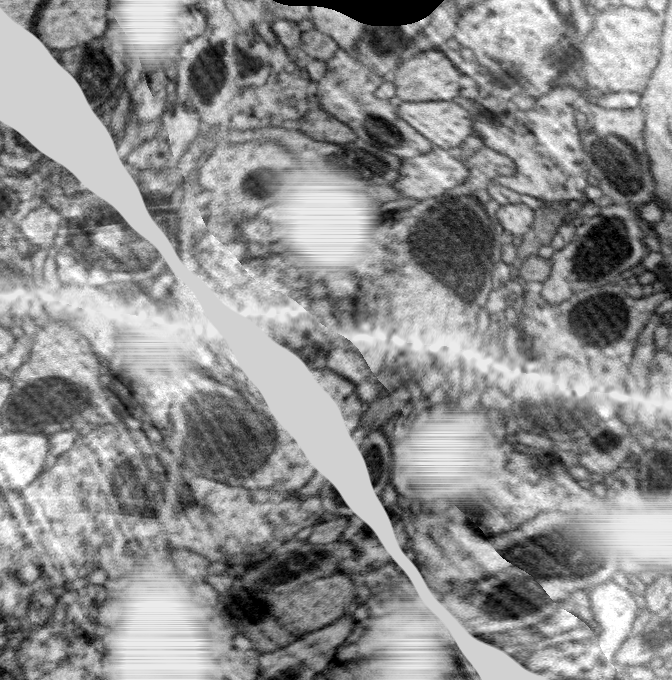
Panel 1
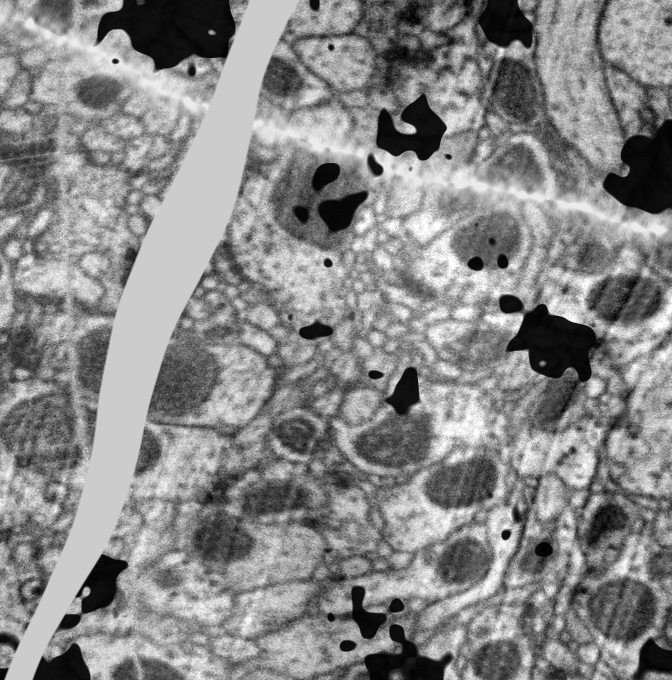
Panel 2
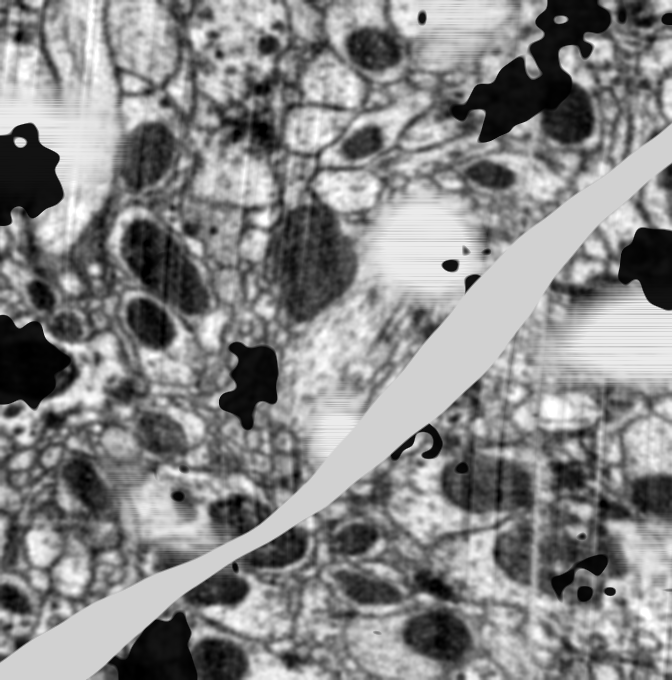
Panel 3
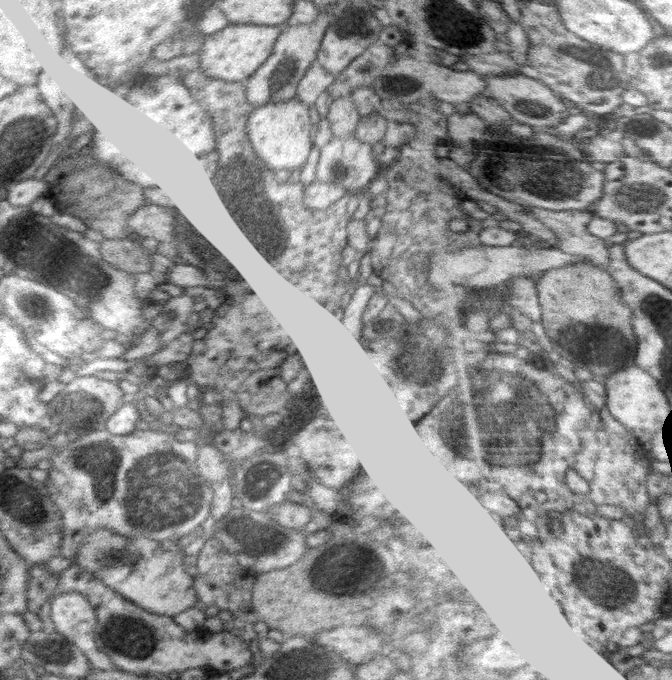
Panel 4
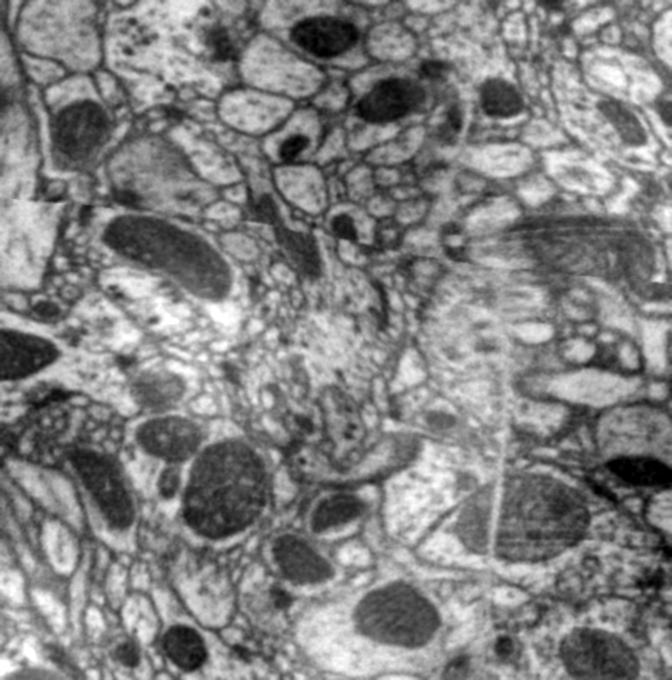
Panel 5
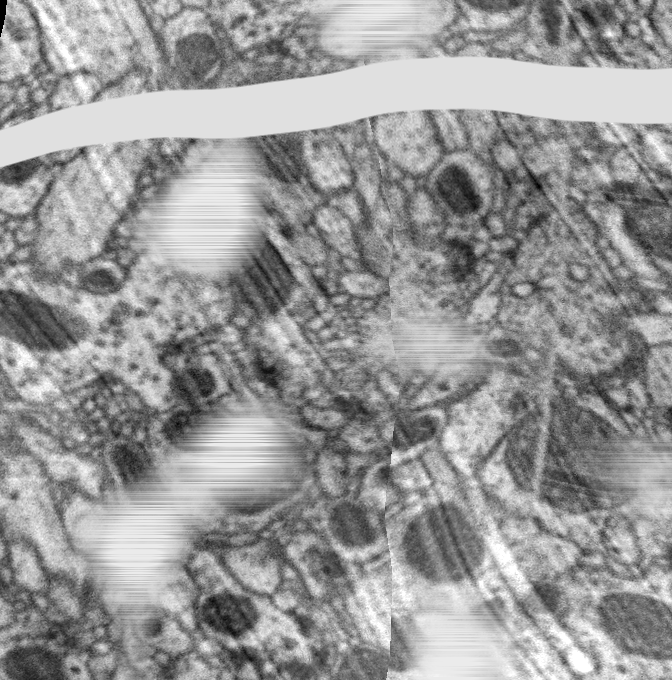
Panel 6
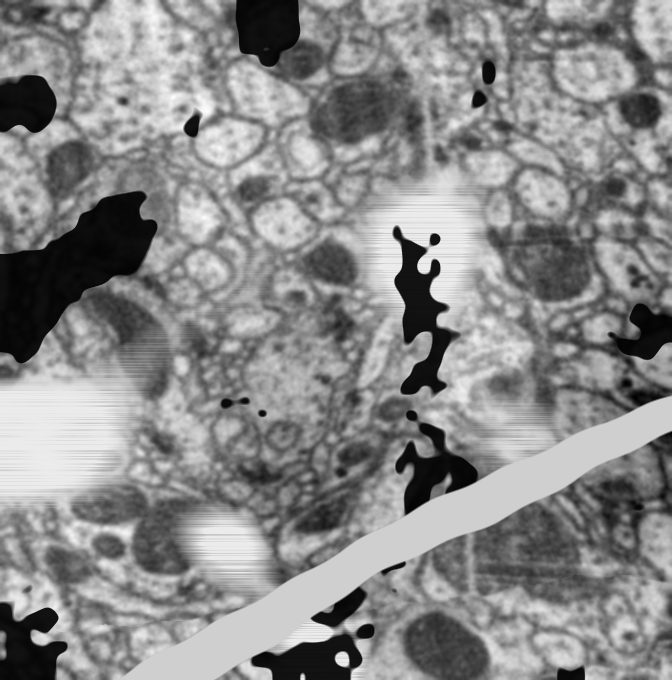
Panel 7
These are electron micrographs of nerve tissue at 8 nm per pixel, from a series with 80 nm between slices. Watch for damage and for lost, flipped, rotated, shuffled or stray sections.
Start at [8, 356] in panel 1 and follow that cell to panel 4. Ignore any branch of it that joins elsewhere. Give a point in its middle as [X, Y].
[571, 224]

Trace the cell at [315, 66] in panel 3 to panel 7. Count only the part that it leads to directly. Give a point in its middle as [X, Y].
[258, 95]

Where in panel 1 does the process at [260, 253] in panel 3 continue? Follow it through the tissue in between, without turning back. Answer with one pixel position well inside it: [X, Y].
[515, 219]

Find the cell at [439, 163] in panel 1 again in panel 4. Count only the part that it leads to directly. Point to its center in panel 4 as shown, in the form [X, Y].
[284, 134]

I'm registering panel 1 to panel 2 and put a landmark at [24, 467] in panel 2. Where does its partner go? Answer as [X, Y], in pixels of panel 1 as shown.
[110, 515]

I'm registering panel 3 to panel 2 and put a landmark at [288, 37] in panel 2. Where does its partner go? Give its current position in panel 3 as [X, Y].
[355, 107]

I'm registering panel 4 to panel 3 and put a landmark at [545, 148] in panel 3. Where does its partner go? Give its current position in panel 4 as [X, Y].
[436, 51]

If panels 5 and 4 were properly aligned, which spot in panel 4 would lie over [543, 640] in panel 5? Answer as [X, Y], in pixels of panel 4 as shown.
[548, 558]

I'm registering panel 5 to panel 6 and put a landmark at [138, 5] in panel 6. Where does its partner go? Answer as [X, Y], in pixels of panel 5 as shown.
[14, 76]

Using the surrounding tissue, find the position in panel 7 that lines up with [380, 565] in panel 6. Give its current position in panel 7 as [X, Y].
[378, 634]

